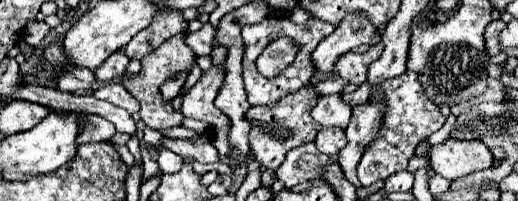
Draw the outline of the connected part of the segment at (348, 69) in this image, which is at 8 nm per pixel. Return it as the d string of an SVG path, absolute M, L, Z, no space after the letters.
M383 42L371 46L365 54L355 54L355 52L347 52L343 56L337 58L335 62L335 70L339 72L339 76L355 86L361 86L367 78L367 68L371 62L375 62L375 58L379 58L383 50Z

